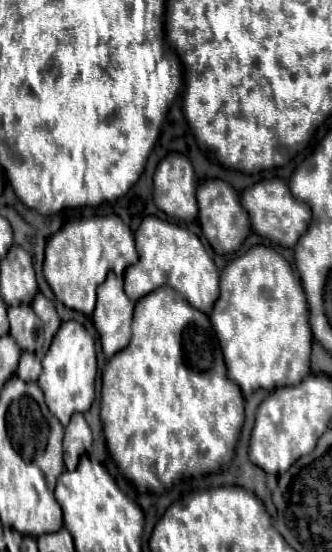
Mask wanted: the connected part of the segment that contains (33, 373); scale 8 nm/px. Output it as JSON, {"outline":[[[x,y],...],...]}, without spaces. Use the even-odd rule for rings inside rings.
{"outline":[[[23,351],[19,367],[17,367],[17,375],[21,379],[25,379],[25,381],[35,381],[41,375],[41,361],[39,361],[39,357],[35,357],[29,351]]]}

